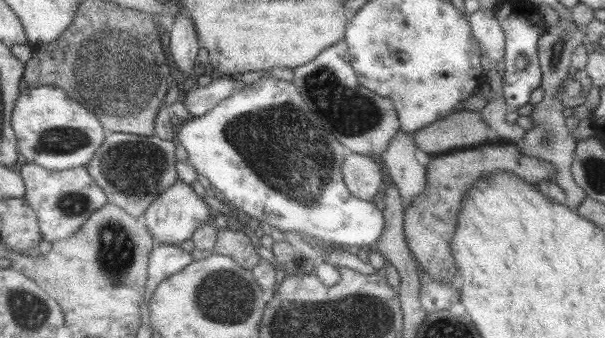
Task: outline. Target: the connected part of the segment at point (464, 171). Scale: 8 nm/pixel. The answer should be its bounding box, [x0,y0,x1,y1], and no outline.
[404,144,555,280]

